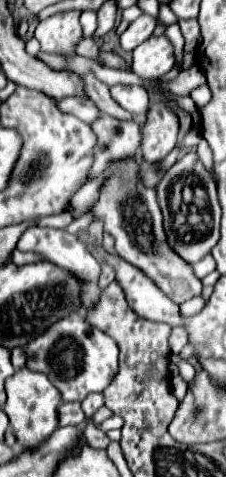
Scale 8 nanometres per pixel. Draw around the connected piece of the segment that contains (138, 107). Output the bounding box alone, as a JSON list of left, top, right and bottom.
[110,84,148,116]

